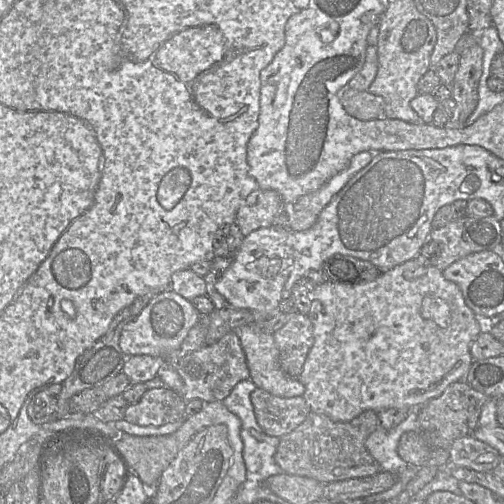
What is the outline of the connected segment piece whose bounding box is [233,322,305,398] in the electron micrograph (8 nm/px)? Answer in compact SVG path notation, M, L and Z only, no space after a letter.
M264 322L243 325L233 331L239 337L250 371L250 378L257 388L261 388L275 396L284 398L303 396L305 387L301 381L298 378L290 377L283 371L274 335L270 331L265 331Z

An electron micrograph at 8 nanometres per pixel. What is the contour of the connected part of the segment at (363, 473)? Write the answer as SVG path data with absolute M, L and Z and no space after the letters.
M365 410L347 422L337 422L328 416L310 411L305 420L293 431L280 437L274 459L284 474L313 478L321 483L336 482L351 478L361 478L380 472L378 462L368 452L365 441L376 430L379 417L374 410Z

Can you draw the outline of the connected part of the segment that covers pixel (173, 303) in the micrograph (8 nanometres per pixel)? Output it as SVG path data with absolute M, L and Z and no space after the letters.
M172 289L156 294L139 315L126 324L121 332L119 346L127 357L150 355L164 360L157 376L166 387L183 394L183 380L177 372L178 350L191 328L201 321L202 316L193 304Z

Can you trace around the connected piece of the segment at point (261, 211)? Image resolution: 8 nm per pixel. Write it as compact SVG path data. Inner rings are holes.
M257 188L238 209L236 223L243 235L247 236L259 228L272 225L284 207L285 203L278 192Z

